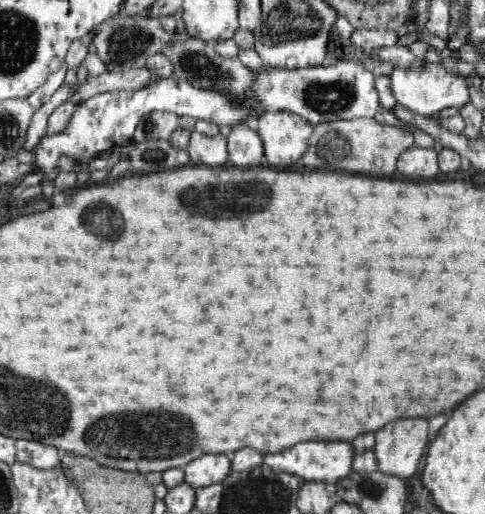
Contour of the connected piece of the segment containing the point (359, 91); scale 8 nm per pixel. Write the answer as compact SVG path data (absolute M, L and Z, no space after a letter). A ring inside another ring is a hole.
M357 58L351 60L337 60L330 66L300 67L288 69L265 64L262 68L251 71L251 83L247 86L245 95L240 99L232 99L216 89L202 88L192 85L186 79L172 74L165 79L158 79L142 87L140 90L117 90L112 92L100 92L92 98L88 98L82 104L76 105L66 128L55 135L44 134L36 146L36 155L33 157L34 168L41 174L41 180L52 182L62 174L60 158L67 157L80 168L88 168L92 160L96 160L106 150L114 146L125 146L126 142L132 140L139 118L150 111L164 111L177 115L178 118L187 116L195 118L196 121L204 120L216 126L248 126L255 127L256 122L270 112L288 112L303 118L310 125L320 125L324 122L334 122L340 119L351 119L356 117L374 118L376 110L380 106L377 90L375 89L375 76L364 68L364 64Z

